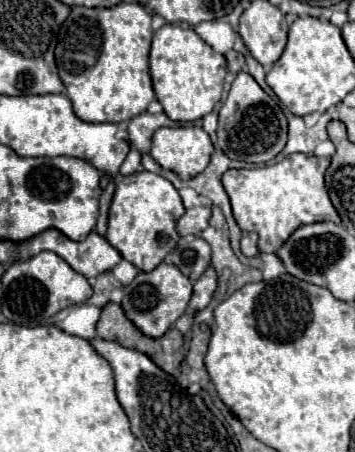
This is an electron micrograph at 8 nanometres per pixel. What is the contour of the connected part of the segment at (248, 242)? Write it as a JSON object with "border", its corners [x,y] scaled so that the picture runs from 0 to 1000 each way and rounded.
{"border":[[[685,518],[679,527],[679,558],[690,566],[730,566],[730,549],[724,549],[724,518]]]}

